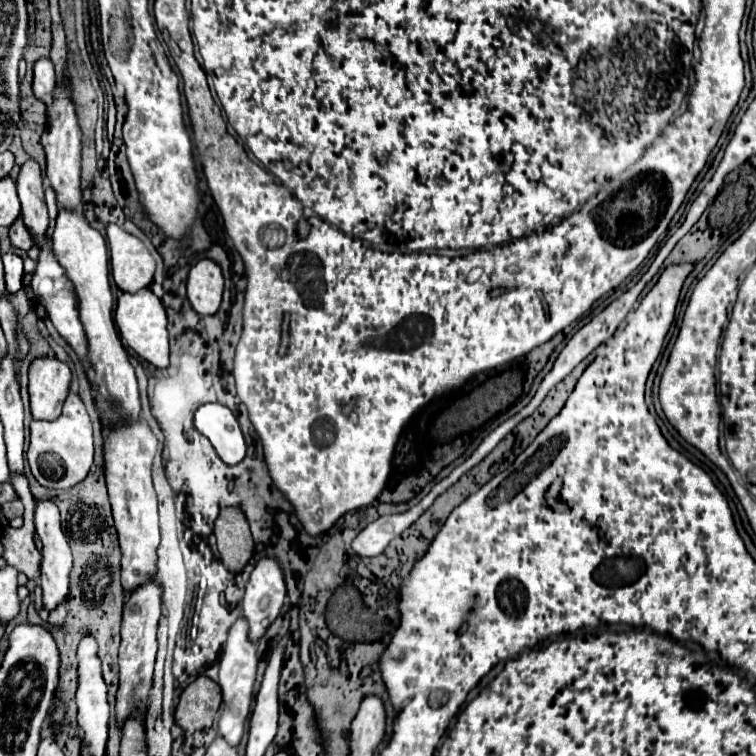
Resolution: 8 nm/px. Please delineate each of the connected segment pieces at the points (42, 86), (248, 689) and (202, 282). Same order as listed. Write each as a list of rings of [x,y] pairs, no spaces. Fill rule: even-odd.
[[[40,57],[34,63],[34,95],[40,101],[48,101],[52,95],[52,89],[56,85],[56,75],[54,75],[54,65],[50,61],[50,57]]]
[[[240,617],[228,633],[228,641],[224,645],[224,657],[222,657],[222,663],[220,663],[220,675],[218,675],[218,685],[222,687],[222,699],[224,699],[224,713],[220,715],[220,721],[218,721],[218,735],[224,737],[234,747],[242,739],[244,721],[250,713],[256,667],[258,667],[256,643],[252,643],[248,639],[248,623],[246,623],[244,617]]]
[[[198,261],[188,273],[188,301],[200,315],[214,315],[220,307],[224,291],[222,269],[210,261]]]

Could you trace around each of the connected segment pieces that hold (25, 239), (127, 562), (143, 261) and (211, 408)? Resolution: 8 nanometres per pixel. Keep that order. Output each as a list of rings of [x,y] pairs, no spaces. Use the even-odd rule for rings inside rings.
[[[22,219],[14,221],[14,225],[10,227],[10,241],[12,241],[12,247],[22,249],[22,251],[28,251],[28,249],[34,245],[28,229],[26,229],[24,223],[22,223]]]
[[[138,419],[130,421],[130,425],[120,425],[120,429],[110,429],[104,433],[104,469],[106,469],[106,485],[112,503],[112,515],[118,531],[120,551],[122,551],[122,589],[124,597],[128,597],[138,585],[150,583],[156,577],[158,563],[158,507],[156,493],[150,477],[152,459],[156,453],[156,437],[150,427]]]
[[[108,225],[110,271],[122,291],[136,293],[152,283],[154,259],[144,243],[118,225]]]
[[[206,403],[198,407],[196,429],[206,435],[226,465],[236,465],[246,455],[246,441],[234,413],[220,403]]]

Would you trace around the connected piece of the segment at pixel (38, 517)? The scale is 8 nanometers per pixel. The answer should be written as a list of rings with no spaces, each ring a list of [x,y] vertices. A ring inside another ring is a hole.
[[[40,501],[36,503],[36,513],[34,513],[34,523],[36,523],[36,533],[42,541],[42,577],[40,577],[40,587],[44,591],[44,609],[50,613],[54,611],[62,601],[68,599],[70,593],[70,569],[72,569],[72,553],[68,547],[68,539],[62,531],[60,523],[60,513],[58,507],[52,501]]]

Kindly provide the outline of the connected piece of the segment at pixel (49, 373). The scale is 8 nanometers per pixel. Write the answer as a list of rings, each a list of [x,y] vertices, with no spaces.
[[[40,357],[30,363],[28,377],[32,417],[46,421],[56,419],[70,391],[70,367],[58,359]]]

